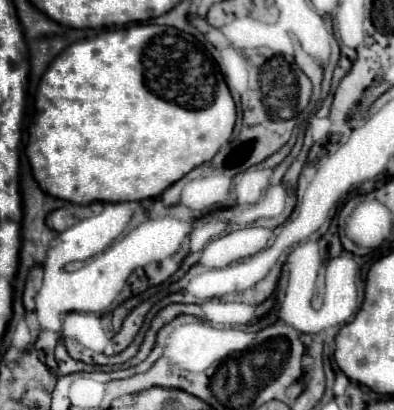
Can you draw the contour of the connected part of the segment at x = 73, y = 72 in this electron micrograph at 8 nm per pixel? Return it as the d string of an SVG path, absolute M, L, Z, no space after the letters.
M130 25L121 29L110 29L93 39L83 39L83 41L73 43L73 47L69 47L67 53L63 53L61 57L53 61L51 69L43 77L41 91L37 93L37 99L35 99L35 109L37 111L35 111L33 127L29 129L27 151L31 157L39 187L45 193L51 193L53 197L59 197L77 205L89 205L95 201L105 201L105 203L145 201L145 199L159 197L165 189L169 189L189 171L211 161L215 153L219 151L219 147L231 139L233 125L235 125L235 103L231 99L231 93L211 53L193 35L183 33L175 27L161 27L161 25Z

